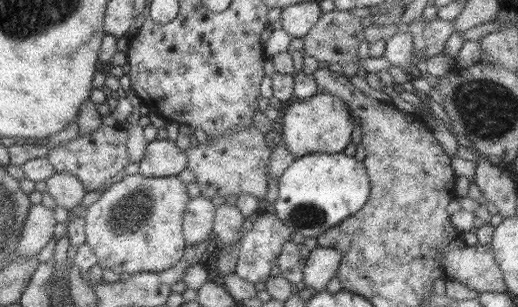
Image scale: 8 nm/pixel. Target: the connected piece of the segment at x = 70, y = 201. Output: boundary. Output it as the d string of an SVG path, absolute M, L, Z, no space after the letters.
M60 172L45 180L48 191L54 198L58 206L63 206L71 210L81 203L82 198L87 193L83 182L72 174Z

